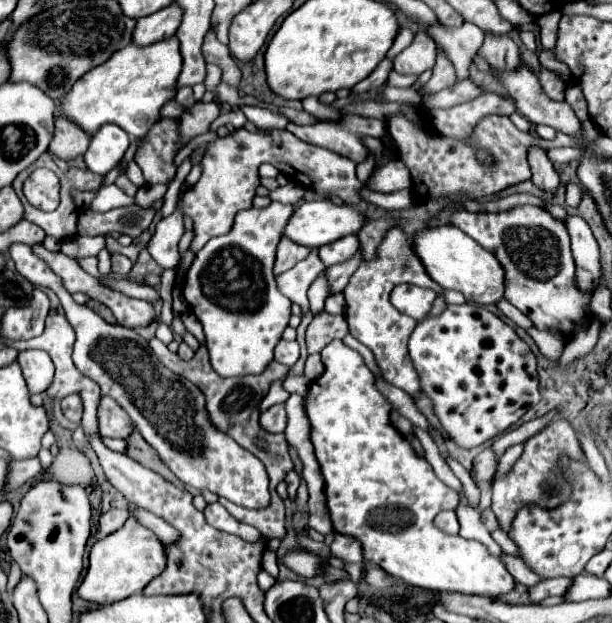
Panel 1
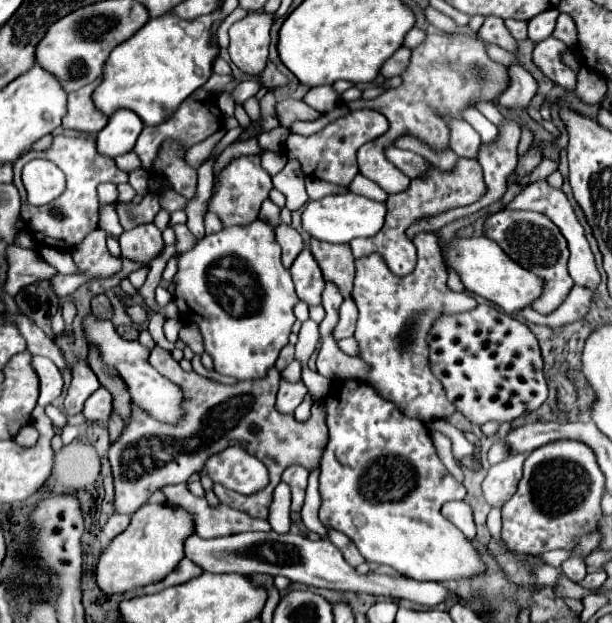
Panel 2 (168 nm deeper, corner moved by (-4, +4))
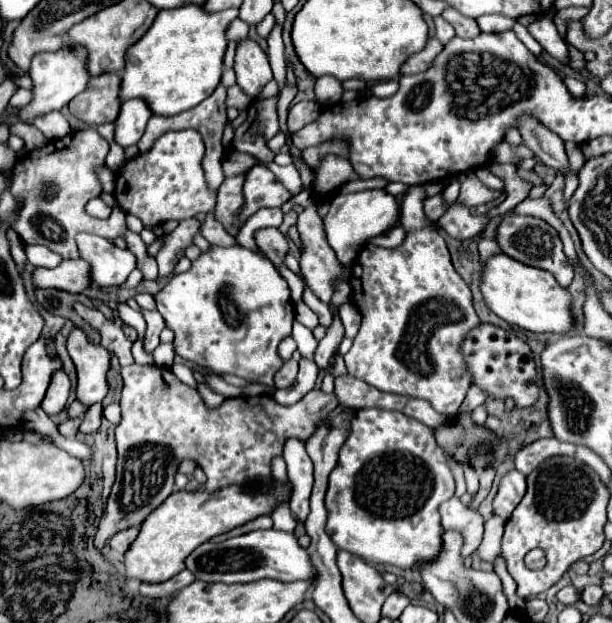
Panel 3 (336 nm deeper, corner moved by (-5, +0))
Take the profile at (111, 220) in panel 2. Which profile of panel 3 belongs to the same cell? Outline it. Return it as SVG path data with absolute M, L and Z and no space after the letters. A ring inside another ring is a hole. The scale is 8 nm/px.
M96 197L96 199L92 199L90 203L88 203L88 213L92 215L92 217L100 217L100 219L106 219L106 217L110 217L110 213L112 213L112 207L108 207L100 197Z

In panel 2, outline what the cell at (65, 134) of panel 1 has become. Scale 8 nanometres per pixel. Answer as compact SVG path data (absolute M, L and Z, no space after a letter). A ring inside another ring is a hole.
M101 79L93 81L91 85L85 85L79 91L69 93L69 107L67 107L67 115L63 117L63 127L95 135L107 125L109 117L99 113L99 109L95 107L95 103L91 99L91 95L99 83L101 83ZM95 125L103 125L103 127L95 127Z

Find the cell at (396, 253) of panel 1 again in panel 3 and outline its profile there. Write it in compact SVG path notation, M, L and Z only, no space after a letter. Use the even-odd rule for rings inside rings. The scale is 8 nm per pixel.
M410 187L402 201L402 225L408 229L408 237L400 247L384 249L378 245L366 245L352 265L352 303L362 315L362 327L354 337L352 349L344 355L344 361L350 377L362 379L384 393L424 399L440 415L452 421L470 389L470 373L458 349L464 335L480 325L480 319L472 305L470 287L452 267L442 235L430 227L430 221L422 211L424 197L424 187Z

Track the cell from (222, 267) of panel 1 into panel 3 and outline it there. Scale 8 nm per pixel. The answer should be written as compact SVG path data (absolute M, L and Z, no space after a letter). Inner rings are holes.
M212 245L210 251L204 251L196 261L192 261L192 267L186 273L172 277L164 289L156 293L156 307L166 321L166 327L176 333L174 345L182 359L188 359L214 373L234 373L252 383L274 387L274 375L284 363L278 355L278 345L292 333L294 307L288 283L264 257L264 253L260 253L260 249L250 251L242 245Z

